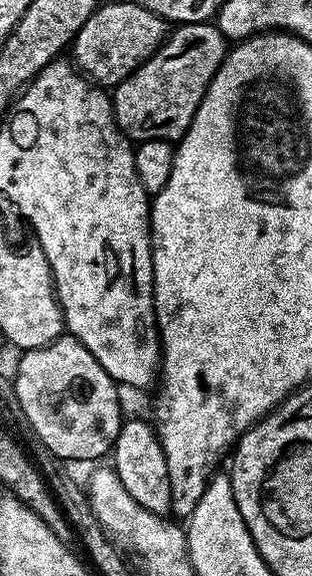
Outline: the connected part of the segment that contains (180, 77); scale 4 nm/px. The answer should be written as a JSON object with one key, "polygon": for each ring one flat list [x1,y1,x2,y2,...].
{"polygon":[[211,21,177,25,164,39,163,46,156,49,156,55,147,58,129,78,122,80,119,86,115,87,112,111,116,113,116,124,122,133,137,143,155,138,175,143,183,138,194,120,194,112,198,112,198,104,202,104,202,96,210,80,214,80,214,72,218,72,229,49,229,39,225,38,224,33]]}

